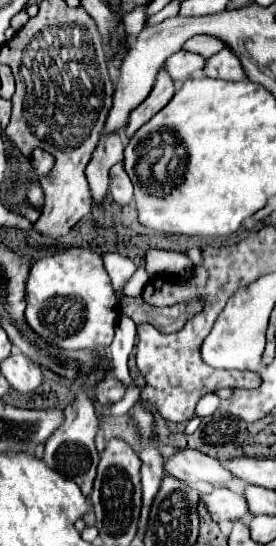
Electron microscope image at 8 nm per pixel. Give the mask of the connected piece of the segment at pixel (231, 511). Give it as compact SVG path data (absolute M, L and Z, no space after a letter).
M215 488L211 494L203 496L209 512L211 512L211 518L215 522L221 522L221 520L241 520L249 514L249 508L247 508L247 502L243 496L231 492L229 488Z

